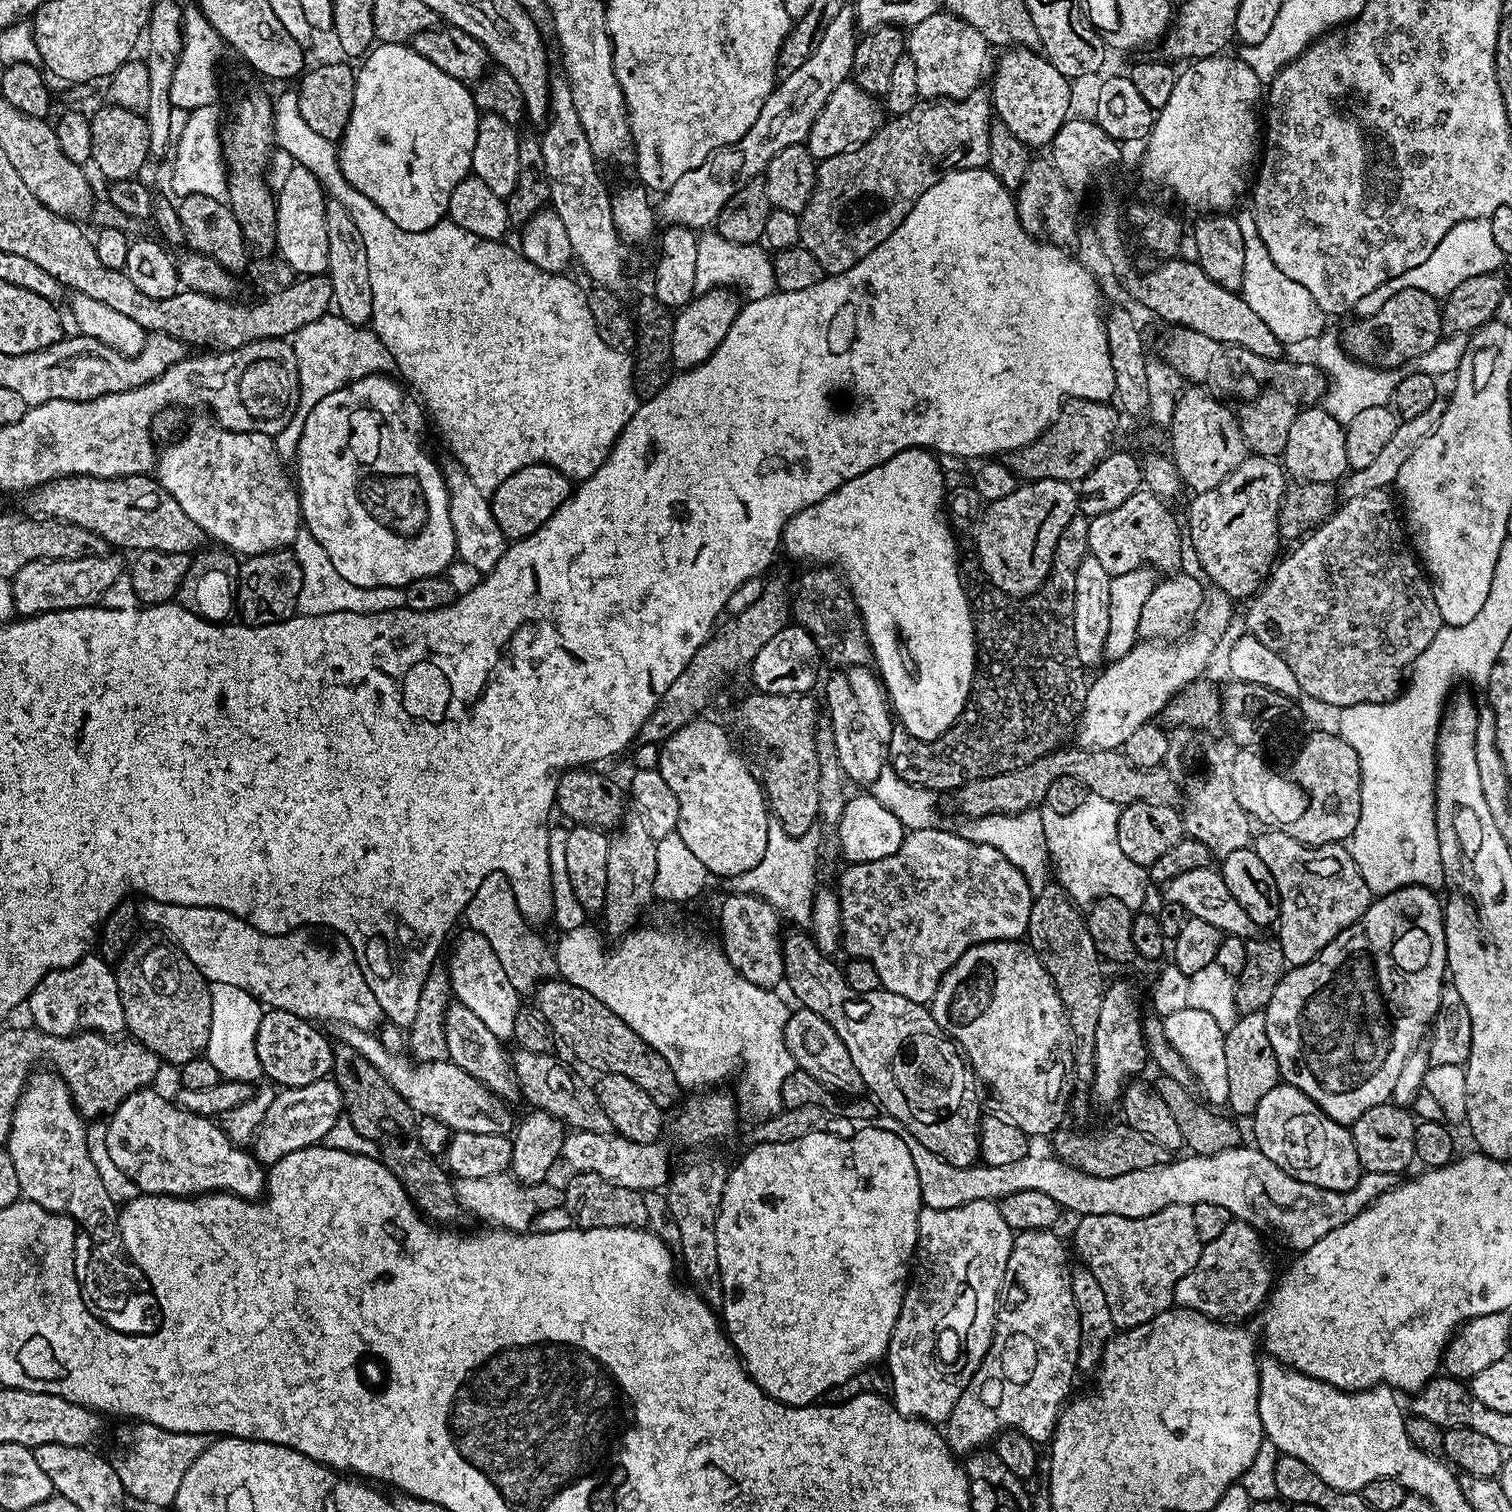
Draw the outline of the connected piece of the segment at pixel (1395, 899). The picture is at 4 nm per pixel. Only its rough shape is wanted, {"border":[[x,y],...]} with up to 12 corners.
{"border":[[1377,896],[1263,1014],[1280,1079],[1351,1126],[1438,1014],[1442,900]]}

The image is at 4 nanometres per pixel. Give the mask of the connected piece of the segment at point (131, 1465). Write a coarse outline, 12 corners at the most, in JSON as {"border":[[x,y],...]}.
{"border":[[135,1423],[116,1467],[124,1491],[171,1507],[207,1433]]}

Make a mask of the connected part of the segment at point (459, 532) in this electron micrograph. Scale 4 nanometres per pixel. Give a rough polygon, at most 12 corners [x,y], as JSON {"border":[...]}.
{"border":[[455,456],[438,463],[448,491],[457,557],[482,574],[506,537],[491,499]]}

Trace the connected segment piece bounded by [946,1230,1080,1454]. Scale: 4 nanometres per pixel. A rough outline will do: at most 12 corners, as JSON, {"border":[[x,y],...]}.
{"border":[[1055,1231],[1013,1235],[980,1369],[947,1418],[956,1454],[1005,1430],[1051,1441],[1078,1376]]}

